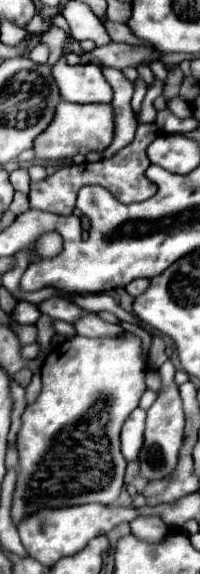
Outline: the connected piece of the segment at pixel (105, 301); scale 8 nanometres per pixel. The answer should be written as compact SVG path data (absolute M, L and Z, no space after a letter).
M72 295L76 305L78 307L84 307L92 313L102 313L102 311L108 311L108 313L114 313L120 321L128 321L128 323L138 323L134 319L132 313L126 313L112 297L108 295Z

